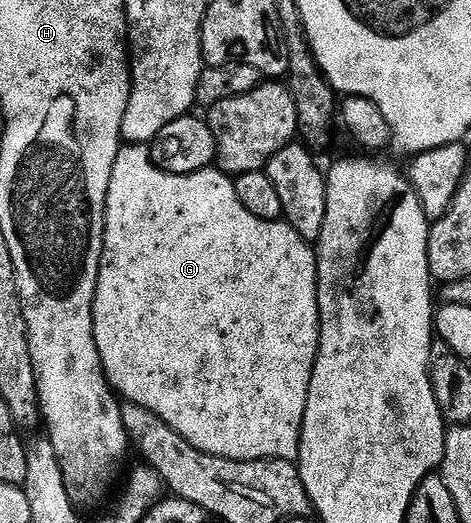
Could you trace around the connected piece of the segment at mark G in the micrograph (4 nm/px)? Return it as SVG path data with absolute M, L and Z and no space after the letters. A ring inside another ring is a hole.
M122 146L115 169L111 169L111 185L107 189L105 248L97 278L97 296L93 302L93 328L101 364L114 392L122 400L155 413L159 421L167 421L167 425L171 425L179 437L195 445L195 449L231 461L296 460L301 448L303 417L307 413L307 397L321 336L317 253L307 240L291 229L289 223L263 221L247 213L247 209L243 209L243 201L239 201L236 182L224 171L210 169L190 175L163 173L151 161L148 146Z

